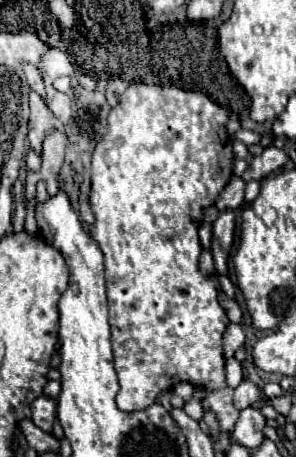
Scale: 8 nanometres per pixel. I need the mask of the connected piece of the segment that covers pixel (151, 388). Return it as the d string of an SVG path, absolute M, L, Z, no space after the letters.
M129 85L127 91L121 95L121 103L117 107L111 109L109 113L109 131L107 135L97 143L97 149L93 153L93 167L91 167L91 209L95 213L95 225L91 227L91 237L97 241L97 245L101 247L103 255L105 255L105 279L107 279L107 299L109 325L111 329L111 343L114 355L114 366L117 372L119 385L119 393L117 393L117 407L121 411L139 411L149 407L151 403L155 403L155 397L159 391L163 389L171 389L173 385L187 381L193 383L197 387L205 387L209 389L209 397L203 399L203 407L209 407L215 411L221 429L231 433L239 411L233 407L233 389L229 389L225 385L225 359L223 359L223 343L221 343L221 335L229 323L223 307L217 301L217 293L219 293L219 283L215 277L203 277L199 271L199 253L201 253L201 245L199 245L199 223L203 219L203 209L213 205L219 191L225 187L225 183L231 179L233 175L233 151L231 151L231 143L227 129L225 129L225 121L227 121L227 111L223 107L219 107L217 103L213 103L207 95L201 93L193 93L193 91L185 91L179 87L161 87L161 85Z

